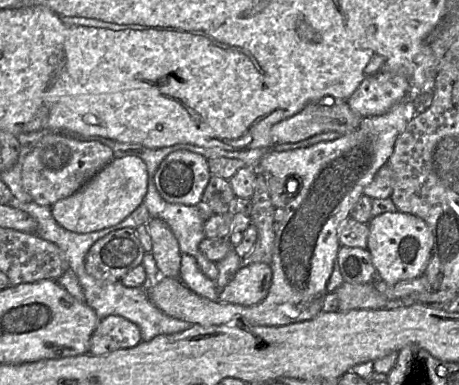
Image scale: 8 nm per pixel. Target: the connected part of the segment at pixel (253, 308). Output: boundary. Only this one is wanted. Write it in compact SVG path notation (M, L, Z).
M406 101L406 102L401 102L397 105L395 105L394 107L392 107L387 113L382 114L382 115L375 115L375 116L370 116L370 117L363 117L362 121L360 122L359 126L357 129L355 129L353 132L345 134L343 136L341 136L340 138L337 138L334 141L326 141L326 142L320 142L317 143L315 145L312 145L310 147L307 148L300 148L300 149L295 149L295 150L291 150L291 151L281 151L281 152L277 152L274 150L268 150L268 152L266 152L264 154L264 156L261 158L258 167L257 167L257 171L258 173L262 173L266 176L273 176L273 177L277 177L277 178L282 178L282 179L289 179L289 178L295 178L299 181L299 184L295 184L294 182L291 182L290 184L294 184L293 188L291 188L291 191L293 192L293 194L291 193L291 197L288 200L286 206L284 207L285 209L285 215L284 218L282 220L282 222L280 223L280 225L278 226L277 230L276 230L276 237L275 237L275 243L274 243L274 248L273 248L273 257L272 257L272 261L271 261L271 268L272 268L272 281L271 281L271 286L269 288L268 294L267 296L259 303L254 304L254 305L250 305L250 306L243 306L243 305L239 305L239 304L232 304L232 303L226 303L226 302L220 302L220 301L211 301L205 297L202 297L200 295L198 295L197 293L193 292L192 290L190 290L180 279L173 279L173 278L169 278L169 277L159 277L156 280L147 280L146 282L146 290L147 290L147 295L149 300L159 309L161 310L163 313L165 313L166 315L172 317L172 318L176 318L179 320L183 320L186 321L190 324L200 324L200 325L229 325L231 323L240 323L240 324L250 324L250 325L263 325L263 326L281 326L281 325L286 325L286 324L290 324L290 323L294 323L294 322L299 322L299 321L304 321L304 320L309 320L314 318L316 315L318 315L319 313L322 312L322 305L323 305L323 300L326 294L326 285L327 282L330 278L330 275L333 271L334 268L334 264L337 261L337 254L338 254L338 250L341 247L339 244L339 233L340 233L340 229L343 226L343 224L351 217L351 212L355 206L355 204L357 203L357 201L359 200L359 198L363 195L363 189L372 181L372 179L374 178L374 175L376 174L376 172L385 164L387 164L389 158L391 157L393 150L394 150L394 145L396 142L396 139L398 138L398 136L405 130L407 123L410 119L410 117L412 116L412 104L410 103L410 101Z

